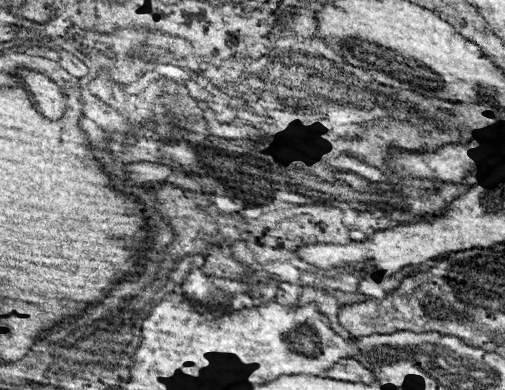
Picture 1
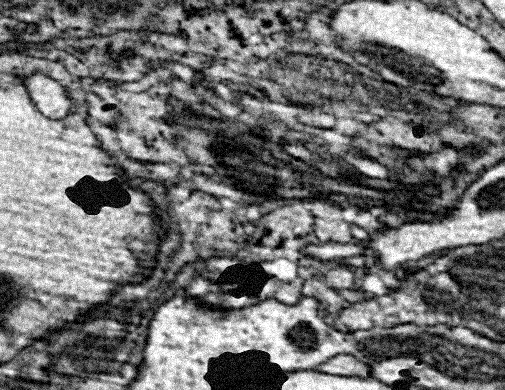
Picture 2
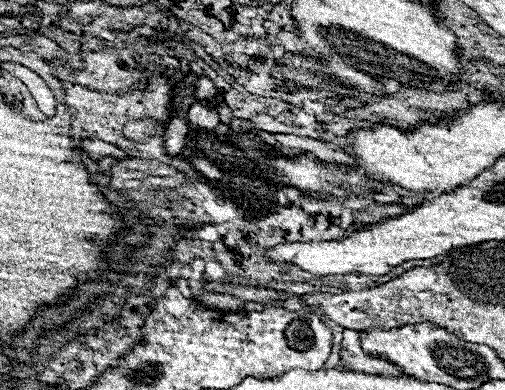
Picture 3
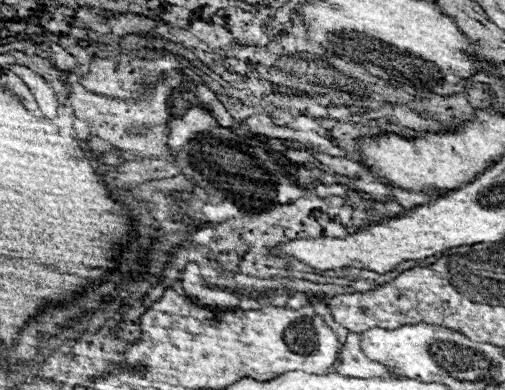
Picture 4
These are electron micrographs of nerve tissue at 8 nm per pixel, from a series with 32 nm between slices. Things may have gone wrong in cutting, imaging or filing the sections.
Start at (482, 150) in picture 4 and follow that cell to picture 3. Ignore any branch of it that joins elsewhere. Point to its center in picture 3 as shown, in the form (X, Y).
(434, 158)

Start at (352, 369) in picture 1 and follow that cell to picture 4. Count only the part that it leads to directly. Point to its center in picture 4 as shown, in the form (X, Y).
(352, 363)

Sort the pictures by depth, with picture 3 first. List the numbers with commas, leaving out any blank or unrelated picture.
3, 4, 1, 2

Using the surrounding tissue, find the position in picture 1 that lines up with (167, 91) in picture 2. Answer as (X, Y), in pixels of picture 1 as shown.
(161, 95)

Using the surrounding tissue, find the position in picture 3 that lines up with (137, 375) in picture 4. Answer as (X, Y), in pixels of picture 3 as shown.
(143, 381)

